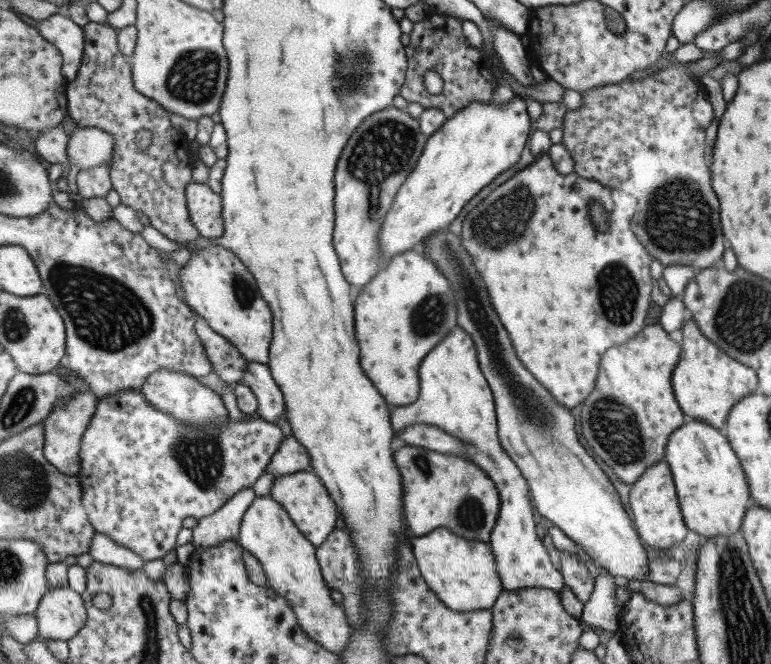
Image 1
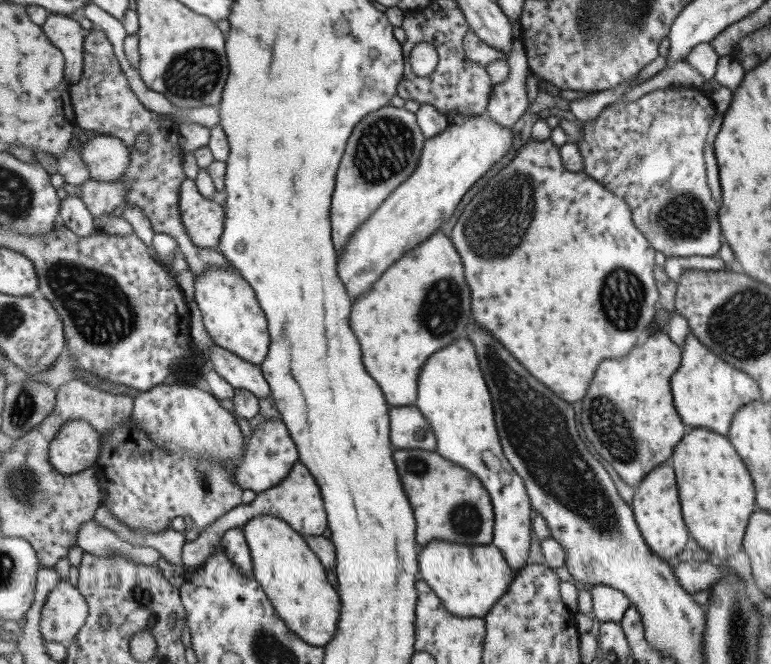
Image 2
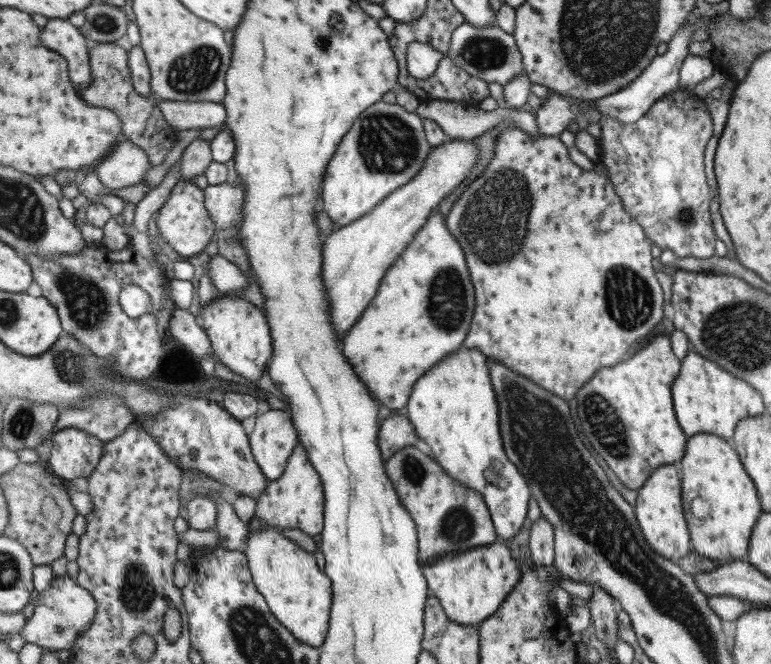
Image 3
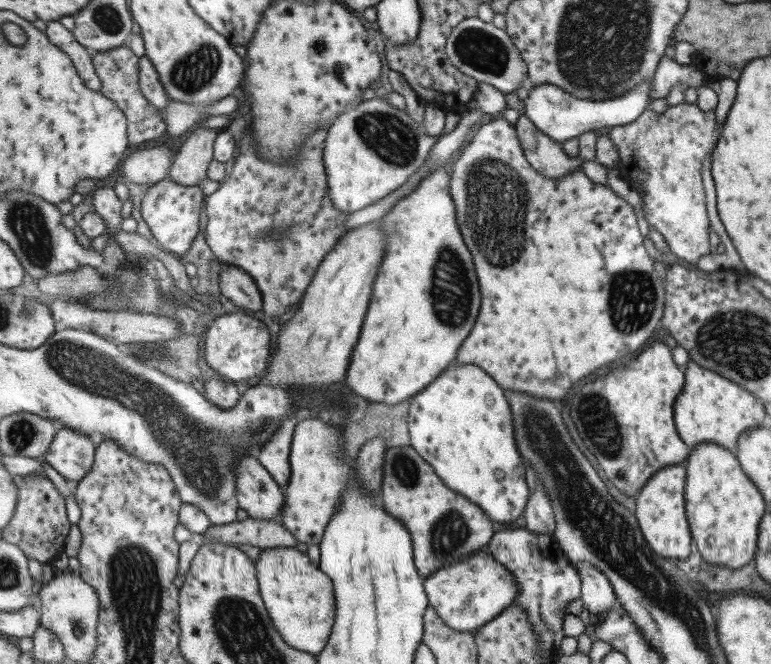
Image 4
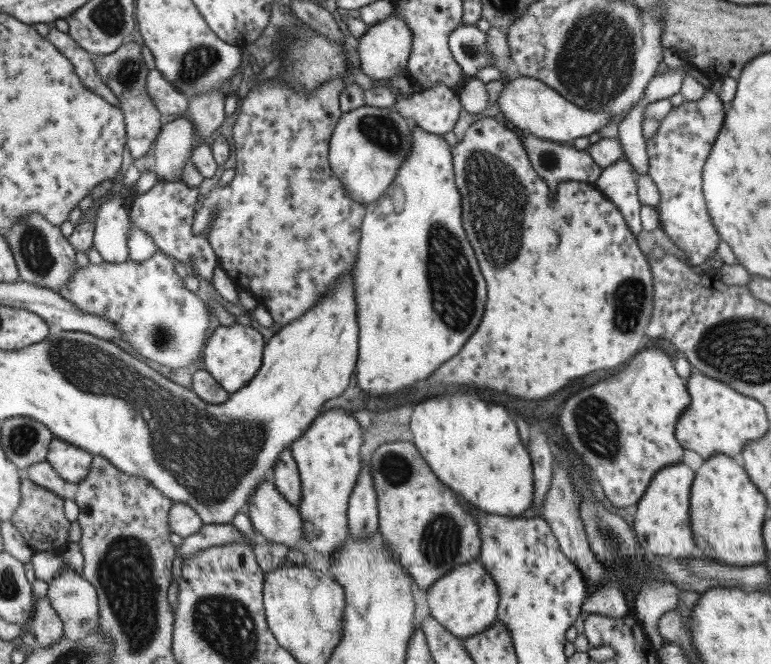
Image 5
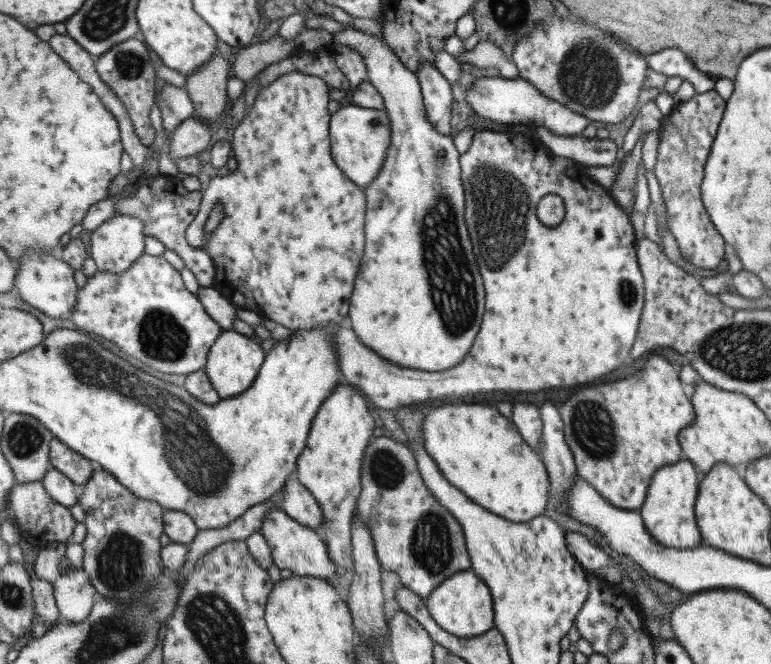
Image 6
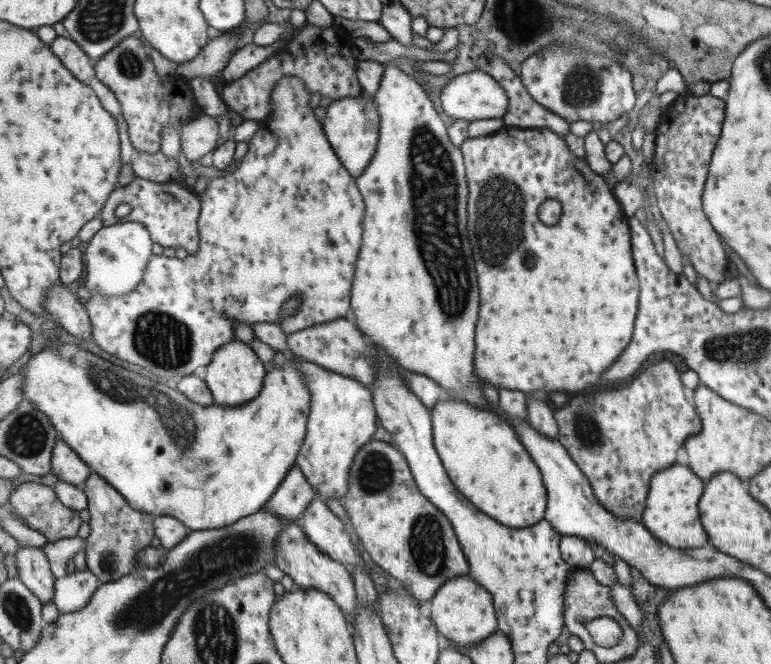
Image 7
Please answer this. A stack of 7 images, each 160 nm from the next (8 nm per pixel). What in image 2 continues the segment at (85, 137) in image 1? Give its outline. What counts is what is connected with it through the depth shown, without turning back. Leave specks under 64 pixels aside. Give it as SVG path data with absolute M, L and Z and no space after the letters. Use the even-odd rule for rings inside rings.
M103 134L88 140L81 149L81 154L95 180L115 182L121 181L130 167L131 151L122 138Z

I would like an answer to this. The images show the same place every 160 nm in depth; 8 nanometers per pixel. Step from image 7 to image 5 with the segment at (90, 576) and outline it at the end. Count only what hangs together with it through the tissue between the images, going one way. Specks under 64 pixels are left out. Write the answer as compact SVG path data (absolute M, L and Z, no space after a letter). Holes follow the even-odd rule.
M65 569L51 582L48 590L49 600L64 622L65 636L81 641L95 631L100 622L100 604L97 589L81 572Z

